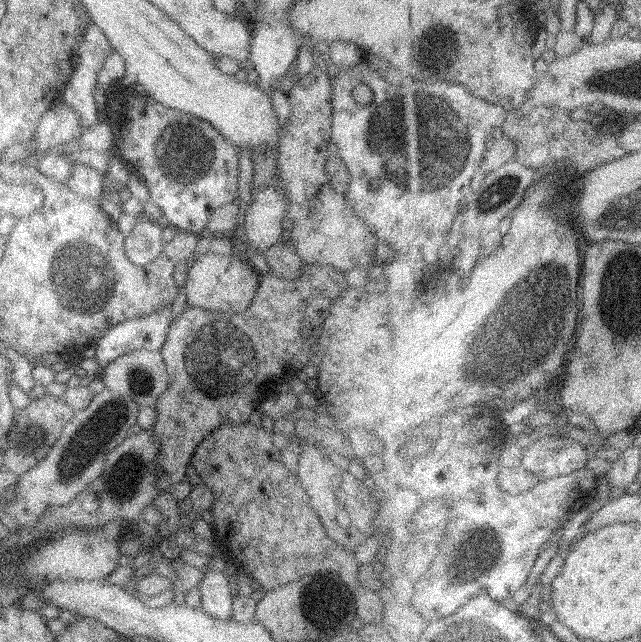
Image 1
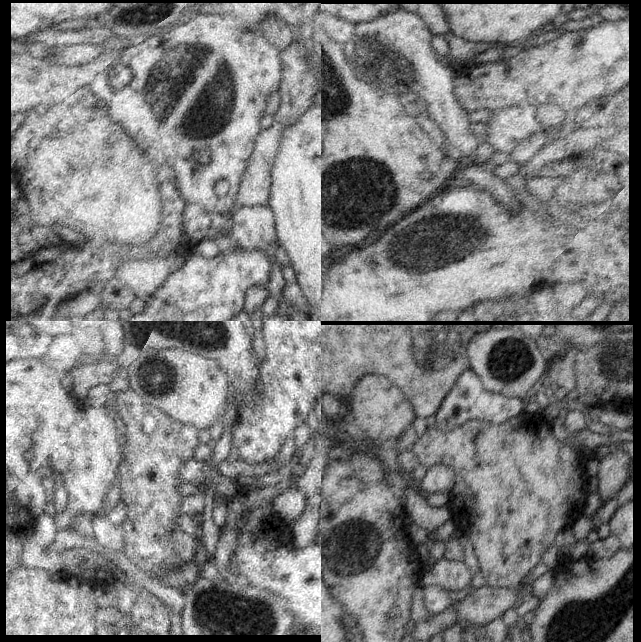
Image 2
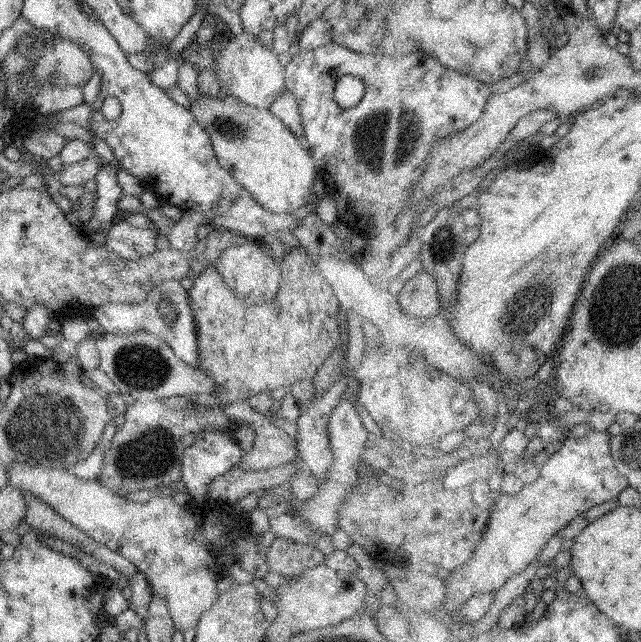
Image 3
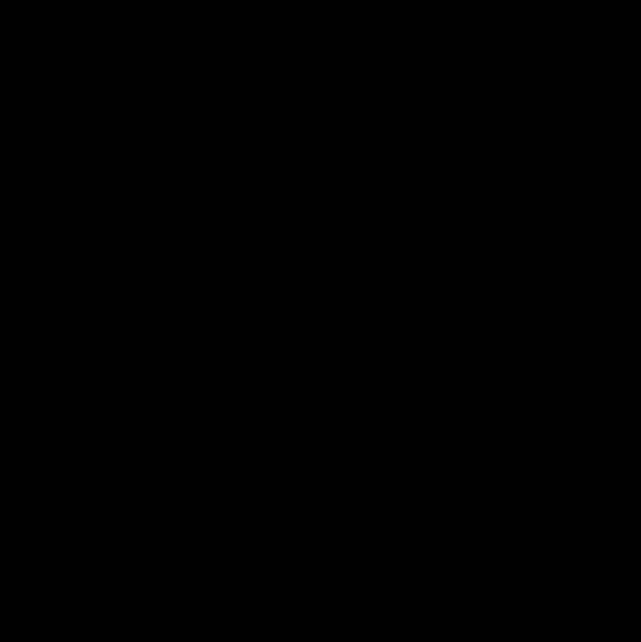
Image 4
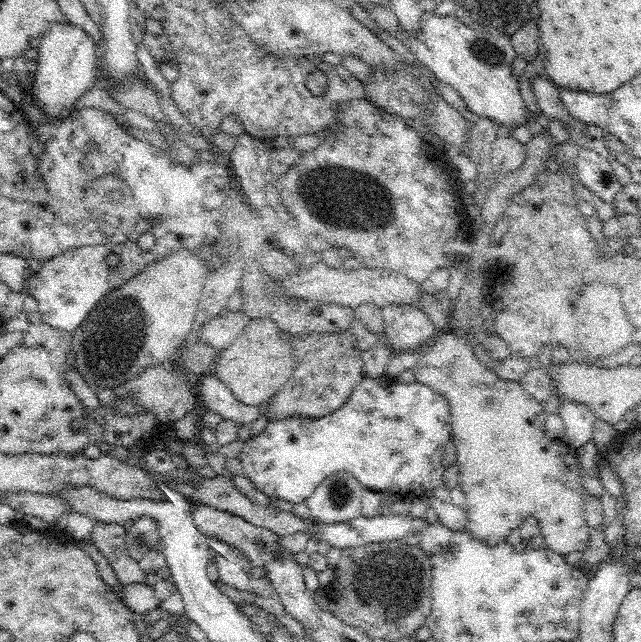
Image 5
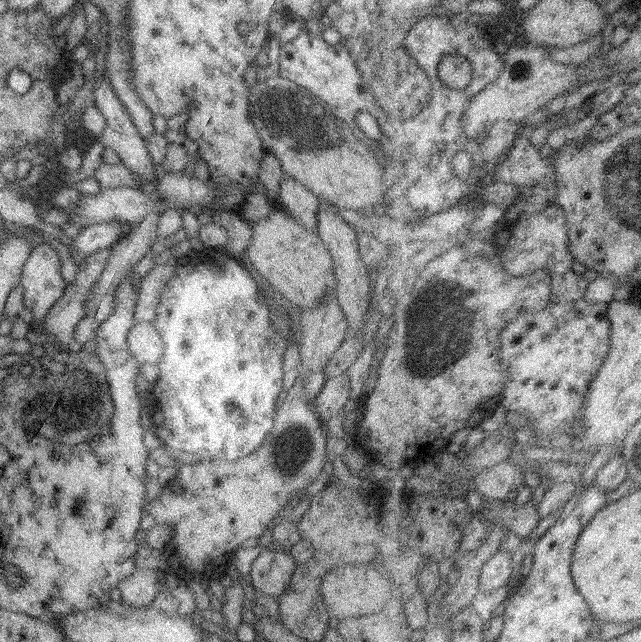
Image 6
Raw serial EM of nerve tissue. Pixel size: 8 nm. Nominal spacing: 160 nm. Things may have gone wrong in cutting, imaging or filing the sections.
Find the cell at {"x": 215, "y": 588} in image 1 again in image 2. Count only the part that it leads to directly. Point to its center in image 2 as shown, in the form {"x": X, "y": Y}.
{"x": 307, "y": 357}

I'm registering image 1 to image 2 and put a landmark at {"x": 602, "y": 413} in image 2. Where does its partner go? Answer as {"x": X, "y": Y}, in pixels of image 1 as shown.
{"x": 16, "y": 387}

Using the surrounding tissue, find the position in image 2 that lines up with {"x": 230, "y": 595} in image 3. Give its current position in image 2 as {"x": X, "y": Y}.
{"x": 241, "y": 445}

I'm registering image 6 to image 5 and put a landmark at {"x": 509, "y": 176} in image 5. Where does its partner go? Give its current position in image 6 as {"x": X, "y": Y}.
{"x": 475, "y": 483}

